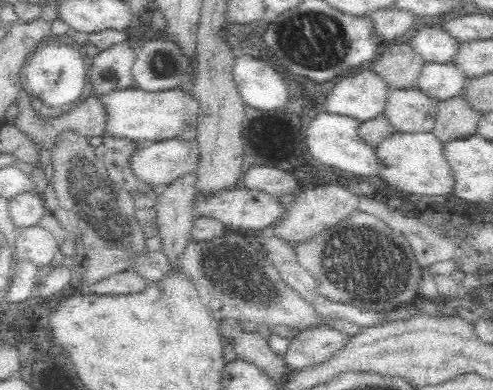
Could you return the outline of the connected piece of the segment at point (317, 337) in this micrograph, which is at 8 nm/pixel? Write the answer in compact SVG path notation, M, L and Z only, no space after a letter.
M331 324L300 330L292 334L288 349L284 353L286 365L300 371L321 364L334 352L341 350L350 338Z

